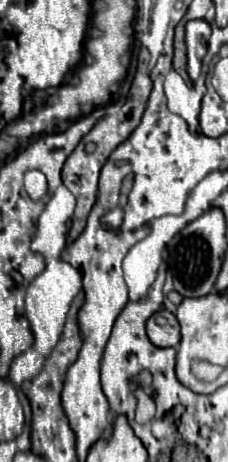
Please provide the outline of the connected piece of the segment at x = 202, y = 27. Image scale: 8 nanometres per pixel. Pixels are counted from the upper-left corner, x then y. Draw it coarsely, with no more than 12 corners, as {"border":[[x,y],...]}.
{"border":[[197,19],[185,27],[187,73],[195,81],[211,27]]}

